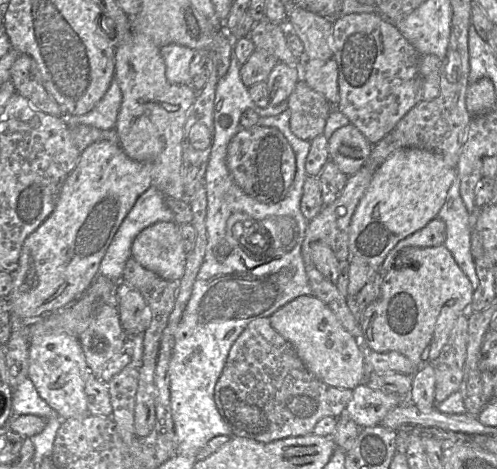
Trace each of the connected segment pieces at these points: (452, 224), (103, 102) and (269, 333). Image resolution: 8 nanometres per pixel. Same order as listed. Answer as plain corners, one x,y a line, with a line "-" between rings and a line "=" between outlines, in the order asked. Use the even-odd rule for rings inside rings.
458,177
449,189
446,202
439,211
438,217
446,224
444,245
452,253
476,290
479,286
479,278
471,251
472,220
460,194
=
115,79
95,107
84,115
66,115
68,127
88,125
102,130
114,129
122,102
122,93
=
260,317
250,322
232,345
215,387
214,399
233,436
269,443
313,434
314,427
320,419
326,416
338,418
345,412
352,394
350,389
332,387
314,377
291,344
273,329
269,317

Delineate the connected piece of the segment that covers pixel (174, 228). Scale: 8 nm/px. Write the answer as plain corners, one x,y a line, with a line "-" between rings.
174,221
157,222
145,228
131,246
133,259
169,281
178,281
182,277
186,255
179,225

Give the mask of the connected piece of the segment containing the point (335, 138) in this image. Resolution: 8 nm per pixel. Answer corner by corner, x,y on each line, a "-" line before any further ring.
352,123
333,132
328,139
328,151
339,169
350,176
367,162
373,145

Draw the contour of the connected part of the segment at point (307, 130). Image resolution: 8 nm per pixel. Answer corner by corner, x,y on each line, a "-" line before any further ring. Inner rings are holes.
300,78
288,98
290,128
300,139
311,141
323,134
332,104

